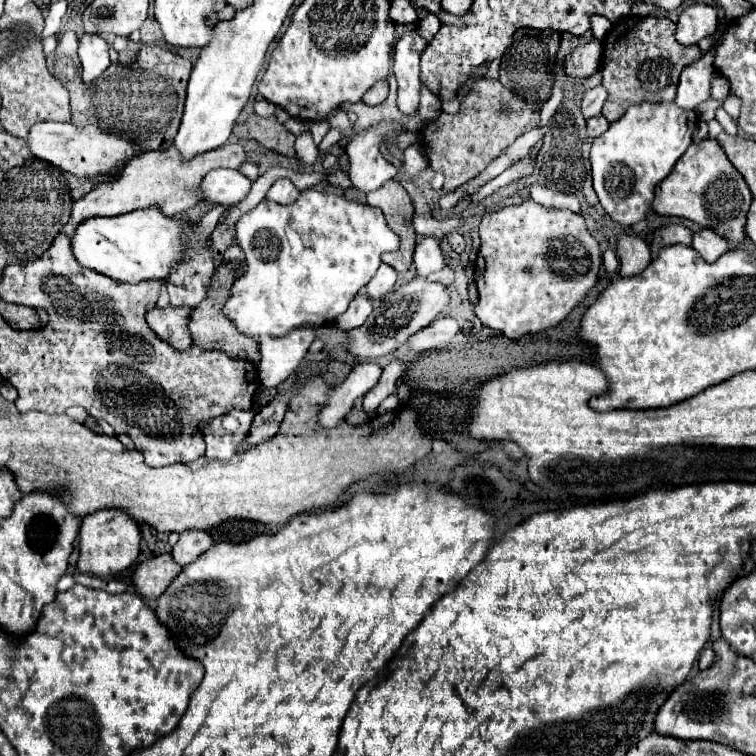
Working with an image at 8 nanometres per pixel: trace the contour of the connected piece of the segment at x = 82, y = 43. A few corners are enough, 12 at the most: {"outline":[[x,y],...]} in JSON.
{"outline":[[97,34],[79,38],[83,82],[111,64],[109,44]]}

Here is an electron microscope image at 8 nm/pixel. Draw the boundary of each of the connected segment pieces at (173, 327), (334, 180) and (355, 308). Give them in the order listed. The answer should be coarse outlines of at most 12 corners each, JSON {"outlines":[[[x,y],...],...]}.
{"outlines":[[[155,308],[147,324],[163,342],[183,352],[193,346],[191,308]],[[341,170],[329,174],[331,186],[349,188],[349,176]],[[359,292],[335,318],[337,328],[359,328],[373,310],[371,298]]]}

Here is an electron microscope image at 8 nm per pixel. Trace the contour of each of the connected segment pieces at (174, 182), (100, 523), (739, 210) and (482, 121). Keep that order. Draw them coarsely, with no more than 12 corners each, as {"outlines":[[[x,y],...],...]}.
{"outlines":[[[225,144],[183,160],[175,146],[129,160],[73,204],[63,234],[91,216],[201,202],[211,168],[239,168]],[[121,510],[81,520],[81,572],[107,578],[139,556],[139,524]],[[707,138],[655,188],[653,210],[733,244],[753,196]],[[477,80],[457,114],[425,128],[445,190],[481,174],[539,106],[497,80]]]}

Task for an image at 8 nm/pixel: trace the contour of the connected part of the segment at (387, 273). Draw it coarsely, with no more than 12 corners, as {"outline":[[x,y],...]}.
{"outline":[[381,264],[367,294],[383,298],[395,286],[397,272]]}

